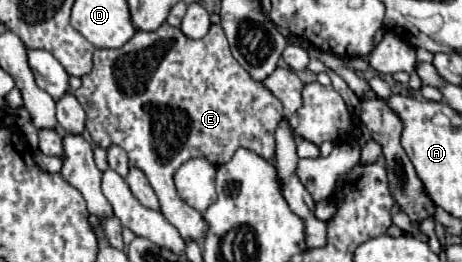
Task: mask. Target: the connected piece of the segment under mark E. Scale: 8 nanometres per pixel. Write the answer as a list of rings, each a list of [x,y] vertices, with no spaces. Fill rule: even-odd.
[[[165,22],[165,26],[155,32],[135,32],[135,36],[121,48],[95,50],[93,64],[93,70],[81,76],[81,88],[75,90],[75,96],[87,114],[85,126],[89,126],[93,142],[101,148],[113,144],[121,146],[129,154],[129,166],[145,172],[159,198],[161,214],[179,230],[181,238],[197,240],[201,244],[207,224],[203,222],[201,212],[177,198],[173,184],[177,168],[191,158],[205,158],[213,166],[227,164],[239,146],[255,152],[263,160],[271,160],[275,154],[273,132],[279,118],[285,116],[283,104],[269,88],[251,80],[235,58],[231,58],[227,38],[219,24],[211,24],[205,38],[193,40]]]

